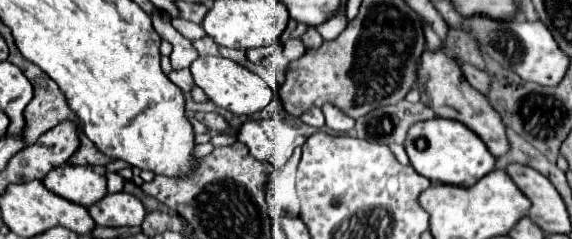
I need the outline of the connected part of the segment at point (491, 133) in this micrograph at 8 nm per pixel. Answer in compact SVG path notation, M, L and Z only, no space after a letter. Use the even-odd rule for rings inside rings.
M424 50L422 60L418 64L418 80L416 80L416 84L420 88L420 102L426 104L428 108L432 108L436 112L436 116L458 120L458 122L466 124L474 134L478 134L484 140L486 148L496 158L504 156L508 152L510 146L508 146L508 140L506 140L506 128L502 124L500 114L492 108L492 104L486 100L484 94L474 90L466 82L456 58L444 54L444 50L436 50L436 52Z

